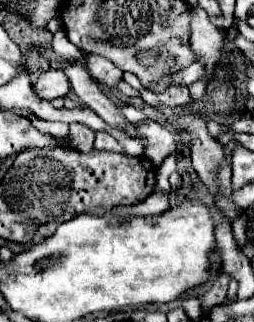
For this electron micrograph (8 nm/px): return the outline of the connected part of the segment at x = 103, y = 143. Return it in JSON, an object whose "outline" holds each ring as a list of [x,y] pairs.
{"outline":[[[98,131],[95,133],[94,149],[104,149],[104,151],[116,151],[120,153],[122,147],[118,145],[118,141],[105,131]]]}

